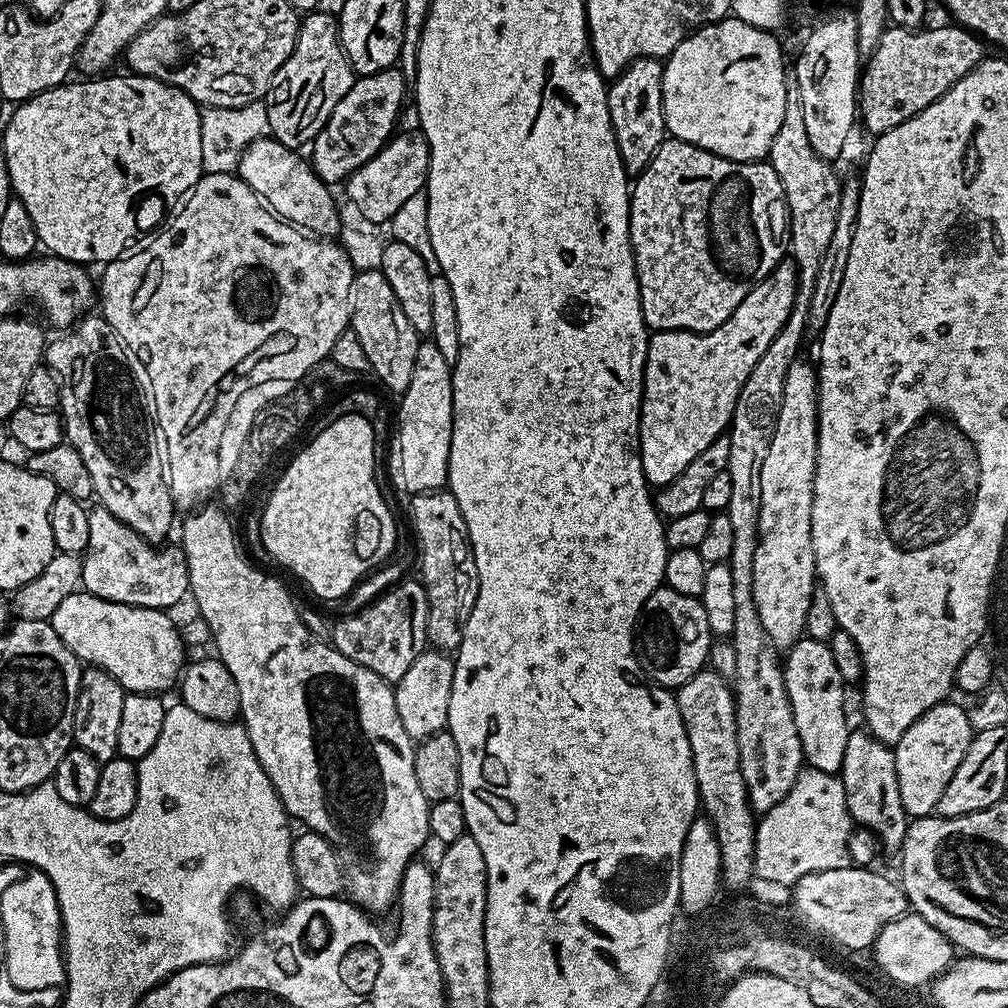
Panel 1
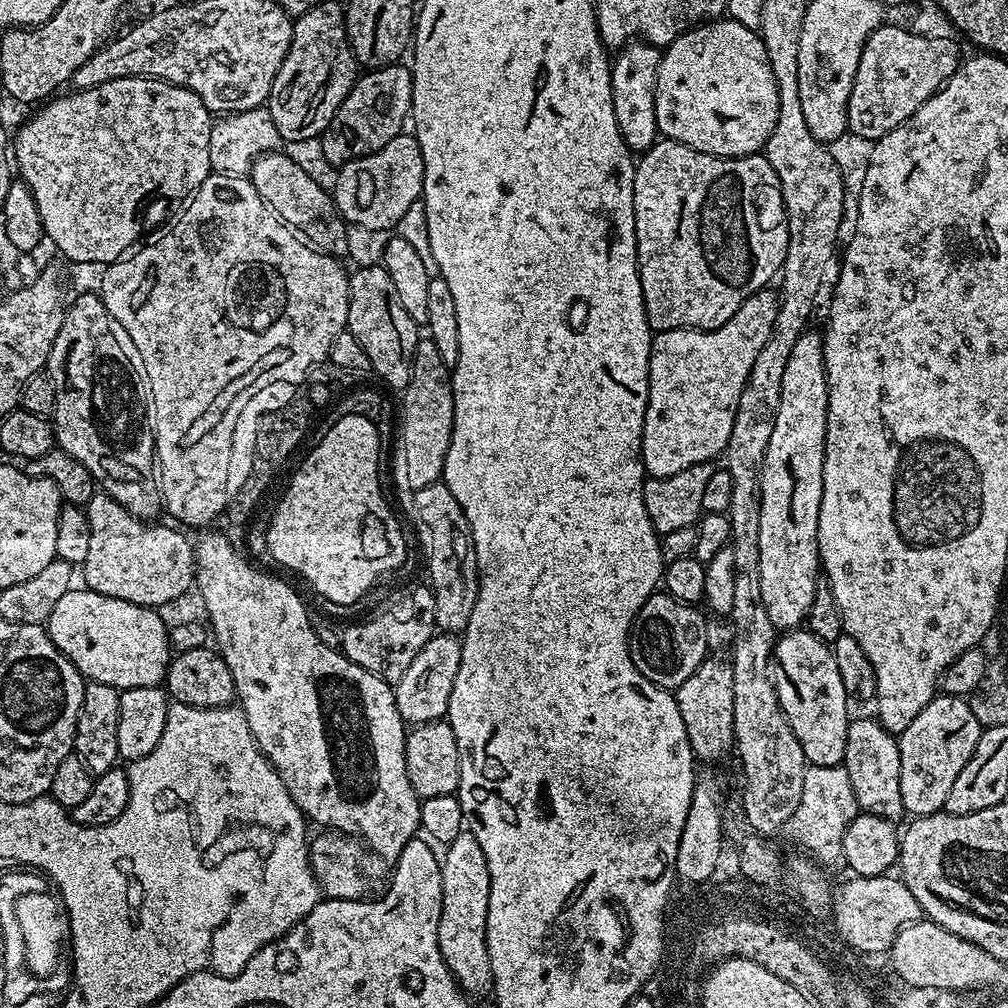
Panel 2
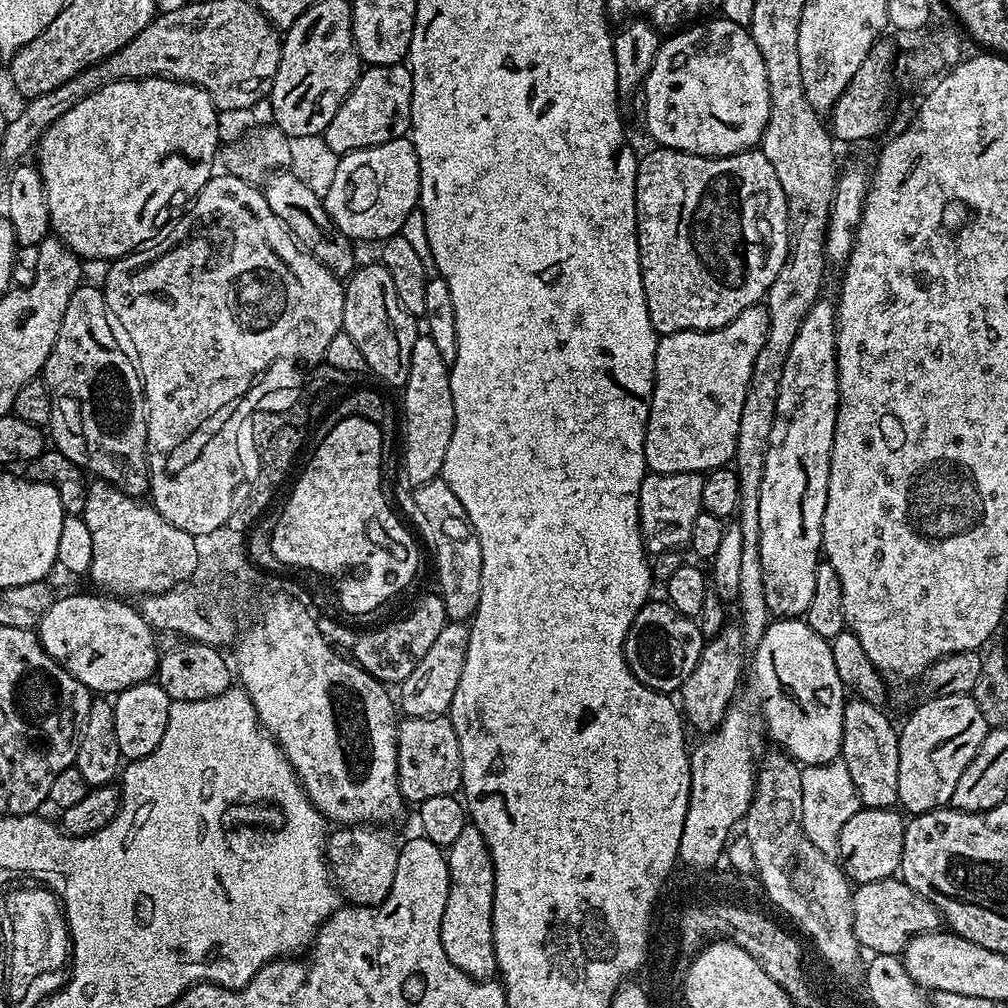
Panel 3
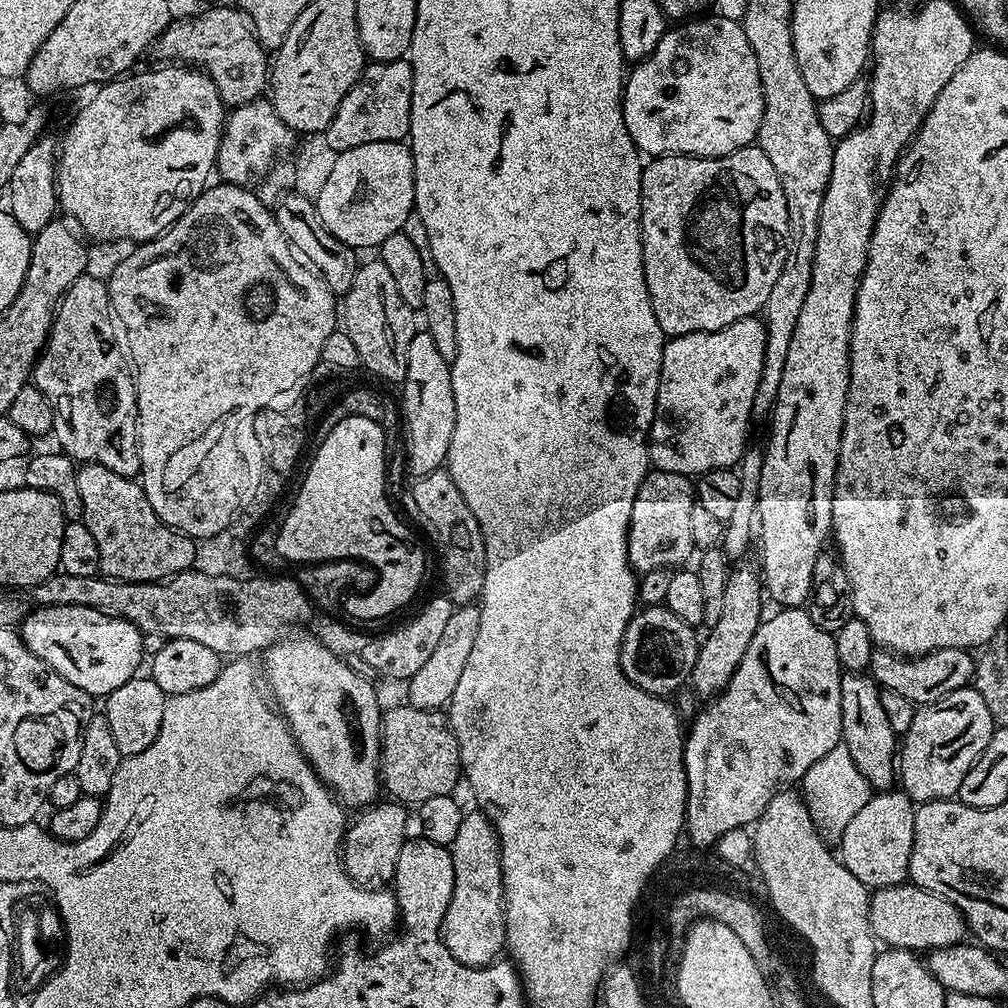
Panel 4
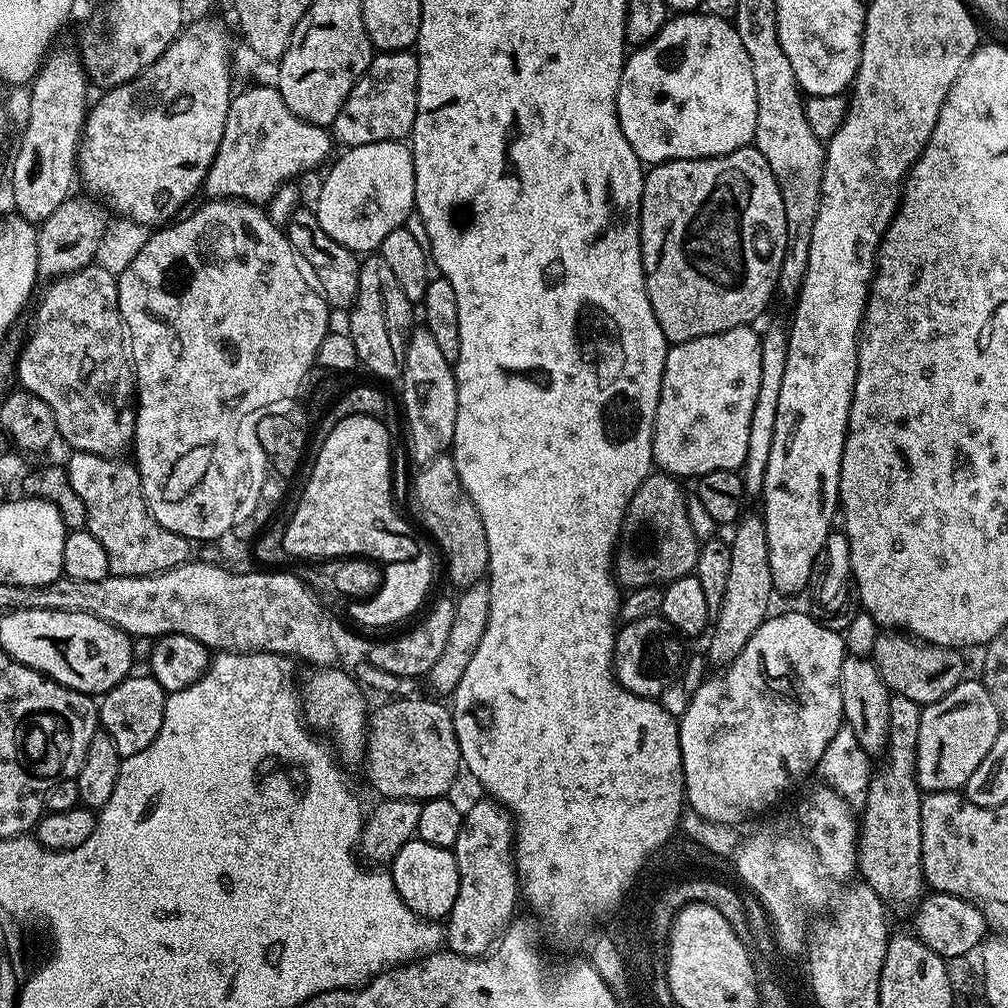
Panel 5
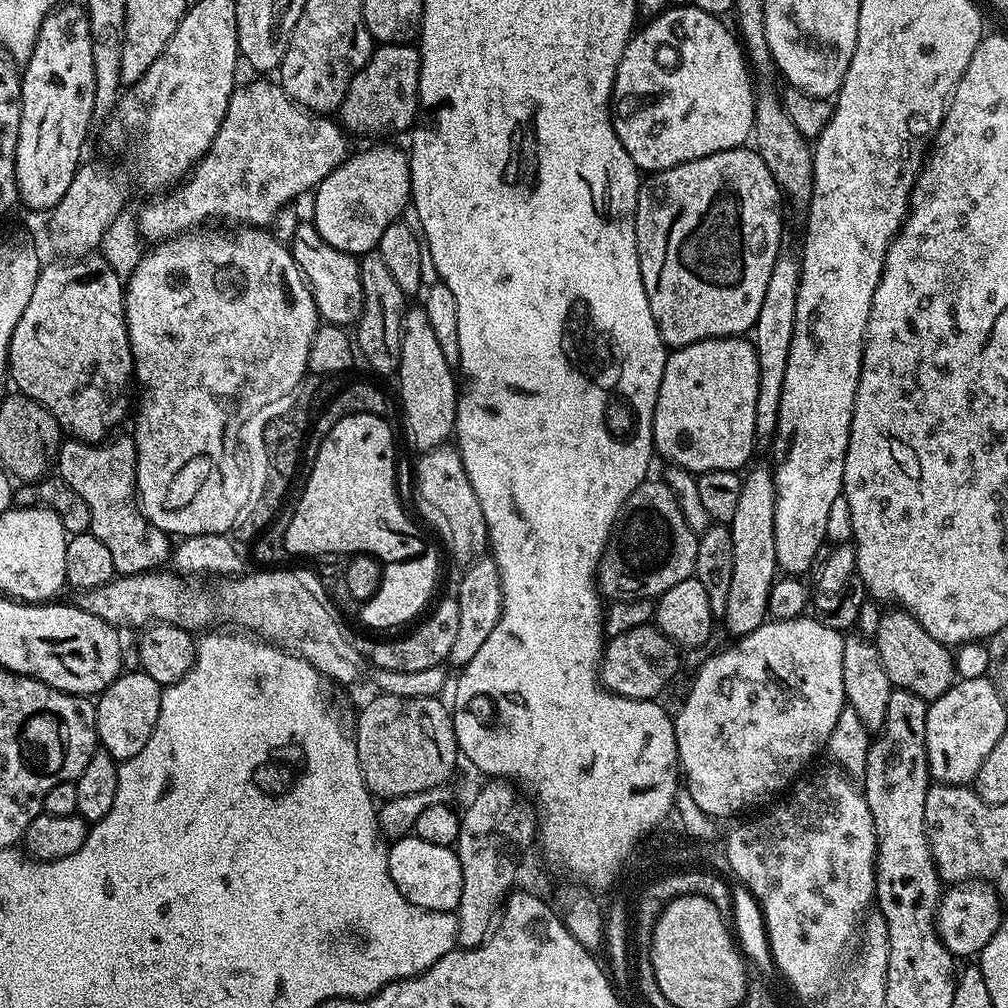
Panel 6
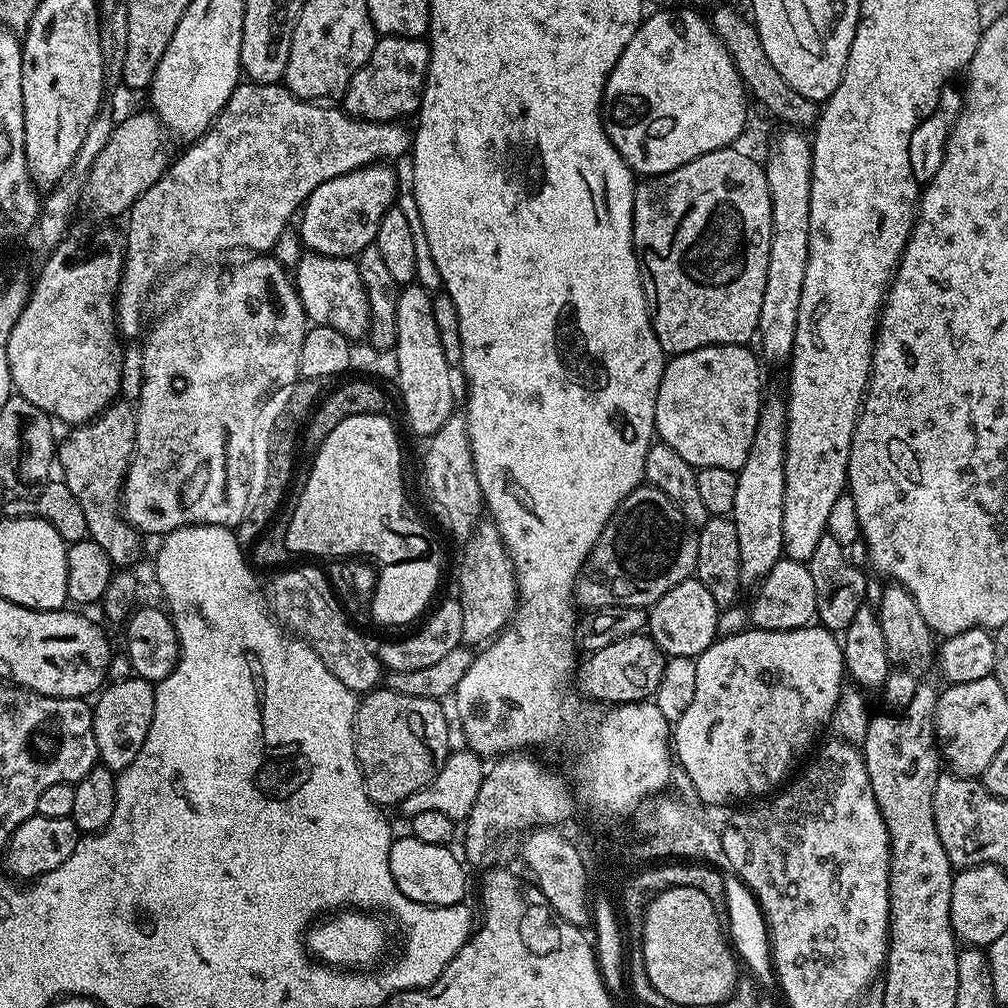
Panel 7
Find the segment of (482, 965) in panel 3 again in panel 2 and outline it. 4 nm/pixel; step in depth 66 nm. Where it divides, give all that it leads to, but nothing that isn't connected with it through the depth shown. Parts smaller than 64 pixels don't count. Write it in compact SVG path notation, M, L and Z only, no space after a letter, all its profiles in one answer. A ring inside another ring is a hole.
M463 831L443 849L440 862L442 870L442 918L438 918L438 950L442 950L442 958L452 971L461 992L469 997L488 996L492 990L492 971L490 970L490 954L486 950L486 910L490 898L490 870L486 866L486 854L482 854L482 846L478 846L478 838L470 831Z

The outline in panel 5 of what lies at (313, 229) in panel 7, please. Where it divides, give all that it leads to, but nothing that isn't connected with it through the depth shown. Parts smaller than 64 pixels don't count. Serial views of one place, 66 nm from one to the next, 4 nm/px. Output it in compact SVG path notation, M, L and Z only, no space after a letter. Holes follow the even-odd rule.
M387 140L386 142L370 142L366 146L354 146L341 153L340 157L337 155L331 161L332 169L325 174L324 181L320 184L320 193L316 196L314 211L318 218L318 226L326 230L331 240L346 246L351 252L372 254L379 249L386 234L405 227L408 217L413 215L416 207L416 191L414 190L412 150L407 143Z

